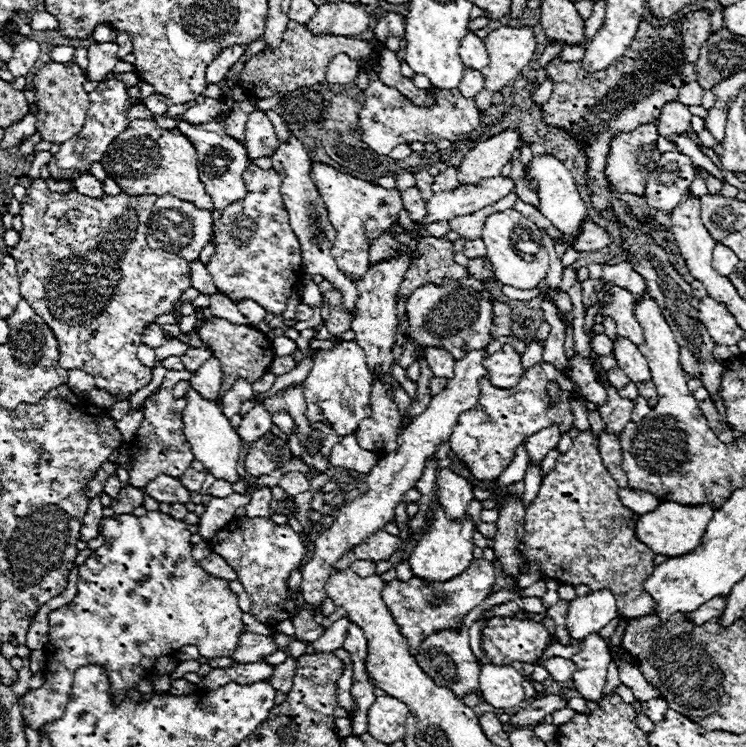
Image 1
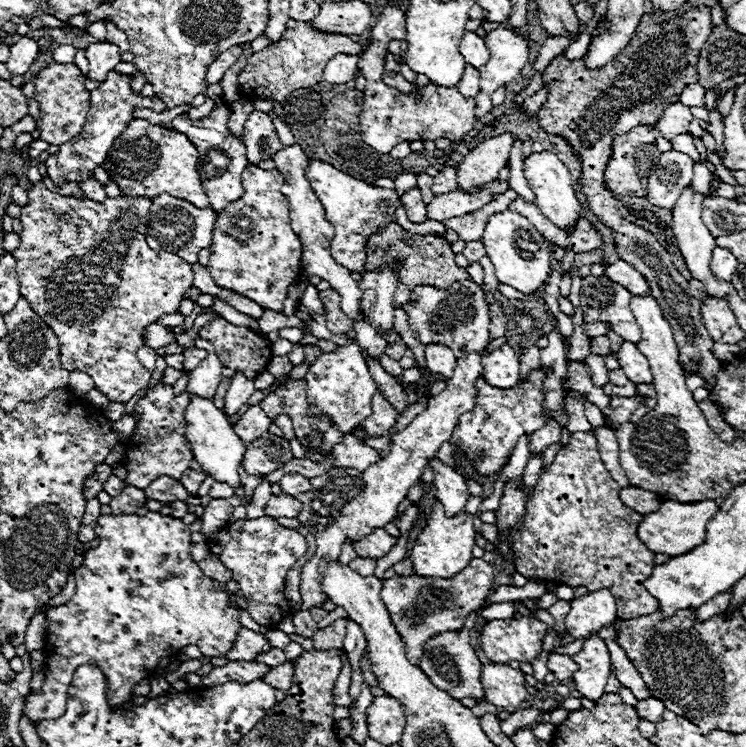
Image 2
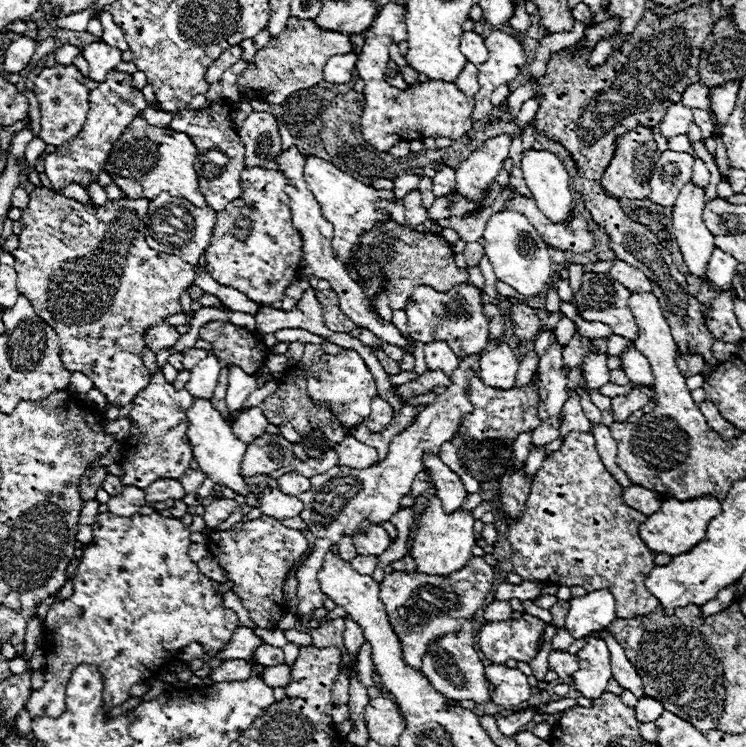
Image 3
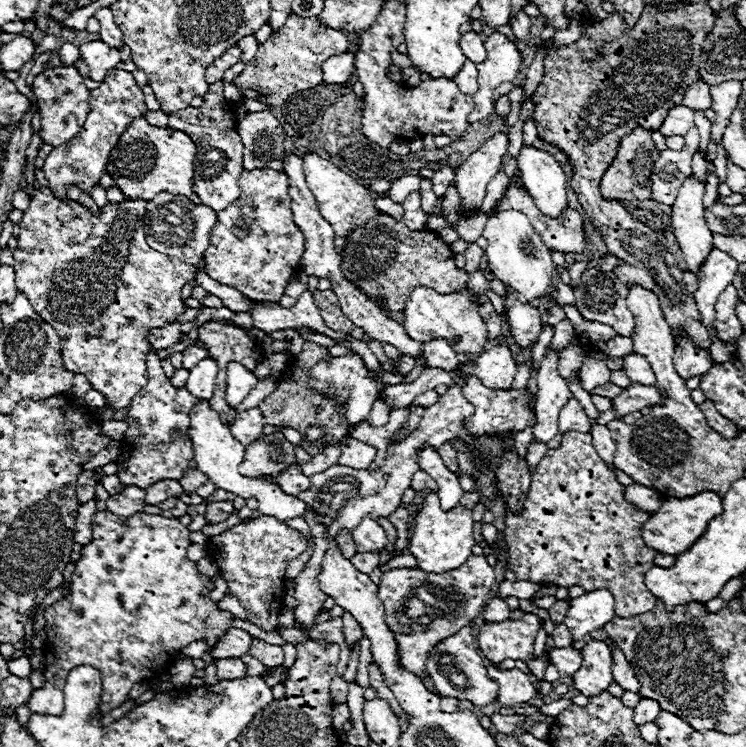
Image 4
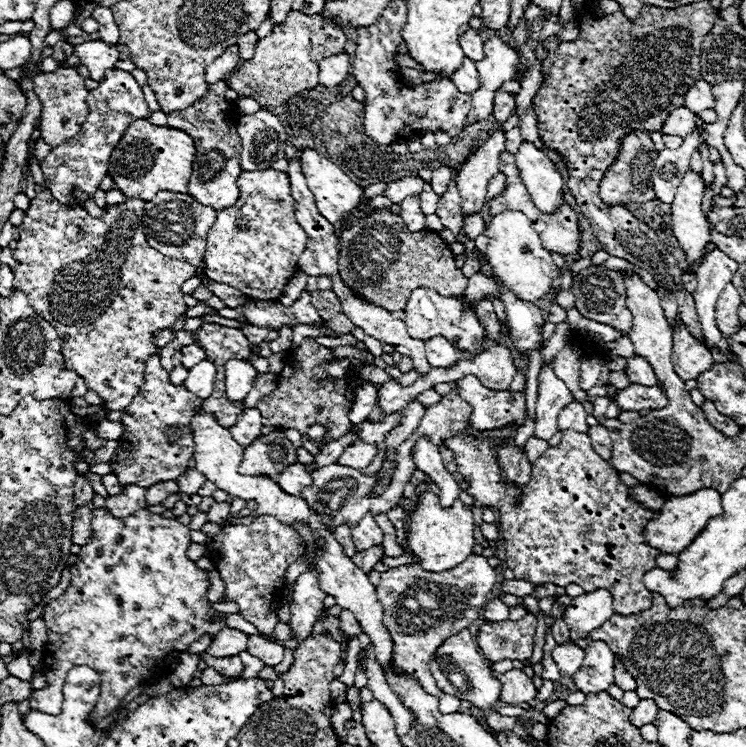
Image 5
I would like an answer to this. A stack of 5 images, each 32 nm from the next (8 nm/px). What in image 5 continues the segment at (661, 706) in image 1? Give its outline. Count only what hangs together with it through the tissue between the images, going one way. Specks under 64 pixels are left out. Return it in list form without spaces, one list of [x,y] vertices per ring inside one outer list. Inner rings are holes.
[[[640,700],[640,704],[634,708],[630,720],[632,720],[632,724],[636,724],[640,728],[644,724],[654,722],[656,716],[658,716],[658,712],[660,712],[660,708],[656,706],[656,702],[652,702],[652,700]]]

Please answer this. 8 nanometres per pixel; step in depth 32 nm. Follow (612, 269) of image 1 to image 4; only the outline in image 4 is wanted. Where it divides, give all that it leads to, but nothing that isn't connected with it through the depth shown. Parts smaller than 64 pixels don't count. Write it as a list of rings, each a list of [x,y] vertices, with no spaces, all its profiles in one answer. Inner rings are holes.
[[[622,263],[618,265],[618,267],[616,266],[613,272],[625,285],[640,284],[648,290],[653,290],[656,286],[652,277],[648,276],[648,272],[641,268],[636,268],[628,264],[624,265],[624,263]]]

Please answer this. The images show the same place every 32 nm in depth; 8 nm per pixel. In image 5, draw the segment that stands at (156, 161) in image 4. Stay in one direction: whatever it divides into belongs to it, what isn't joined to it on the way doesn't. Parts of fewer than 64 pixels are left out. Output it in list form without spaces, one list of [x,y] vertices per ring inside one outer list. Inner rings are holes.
[[[134,120],[124,132],[120,144],[112,150],[108,174],[128,198],[152,200],[160,190],[190,194],[188,182],[192,176],[194,154],[194,140],[186,132],[168,126],[154,126],[148,120]]]

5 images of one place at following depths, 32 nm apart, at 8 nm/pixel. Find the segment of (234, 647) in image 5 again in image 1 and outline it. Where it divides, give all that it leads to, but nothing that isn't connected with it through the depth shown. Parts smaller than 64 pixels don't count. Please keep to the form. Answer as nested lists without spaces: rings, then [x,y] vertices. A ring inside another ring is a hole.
[[[244,632],[240,636],[240,642],[238,642],[236,652],[230,658],[238,660],[238,662],[246,662],[246,664],[248,662],[262,662],[264,658],[268,658],[276,650],[278,650],[278,644],[274,642],[272,636]]]

